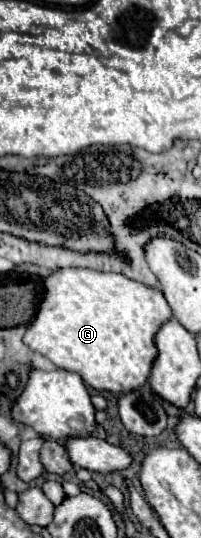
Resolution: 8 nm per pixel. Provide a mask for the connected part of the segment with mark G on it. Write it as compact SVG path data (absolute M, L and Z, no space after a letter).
M56 269L54 273L40 277L40 281L44 287L42 301L34 321L24 333L24 343L32 351L44 355L60 369L80 373L84 385L96 391L126 393L148 381L152 361L156 359L156 329L172 319L172 311L160 291L118 273L100 273L92 269Z

